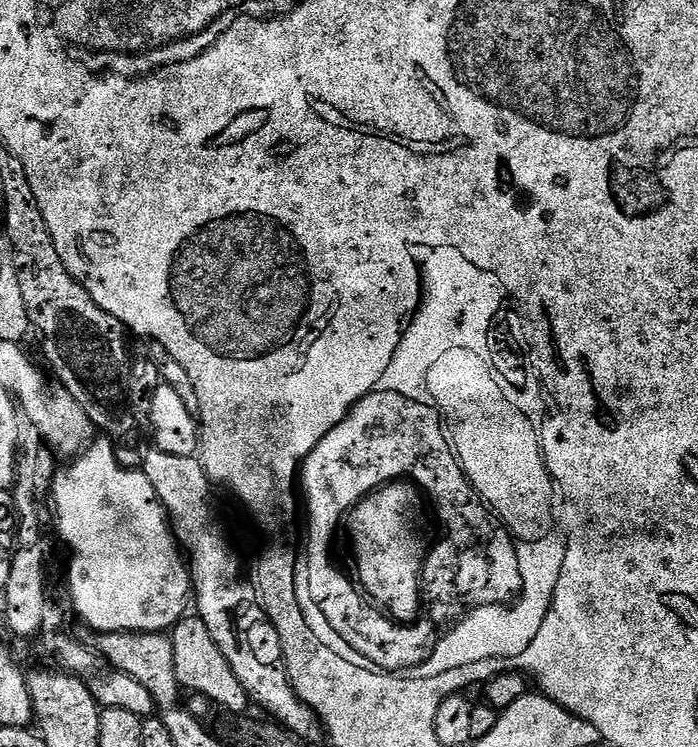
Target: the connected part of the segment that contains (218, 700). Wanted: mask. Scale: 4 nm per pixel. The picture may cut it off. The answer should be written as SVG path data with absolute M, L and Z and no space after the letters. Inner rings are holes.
M188 614L171 629L170 639L174 646L174 674L178 674L181 689L197 696L205 696L217 709L225 708L228 712L244 712L250 708L246 690L242 690L242 682L230 670L230 662L226 662L226 654L218 650L218 642L210 638L210 630L199 615Z

